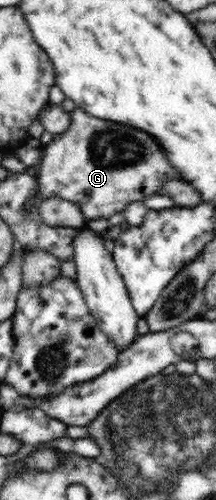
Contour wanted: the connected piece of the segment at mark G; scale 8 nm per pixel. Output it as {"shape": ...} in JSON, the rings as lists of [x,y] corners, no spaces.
{"shape":[[[80,106],[69,116],[69,129],[53,134],[52,140],[41,149],[41,163],[35,167],[37,189],[27,203],[31,208],[37,208],[42,199],[57,196],[79,204],[86,220],[107,219],[113,213],[122,212],[128,203],[143,202],[150,195],[162,195],[160,189],[164,181],[179,179],[156,139],[146,131],[97,119],[82,111]]]}

